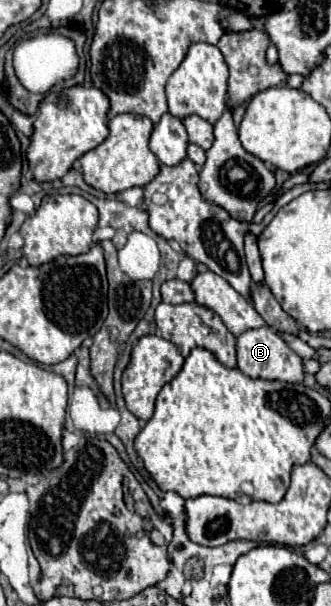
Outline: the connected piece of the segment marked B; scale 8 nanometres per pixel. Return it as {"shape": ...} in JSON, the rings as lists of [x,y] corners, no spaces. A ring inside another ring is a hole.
{"shape":[[[258,327],[258,329],[244,331],[236,341],[236,357],[238,357],[238,369],[248,377],[286,381],[286,383],[302,383],[304,379],[302,359],[270,327]]]}

